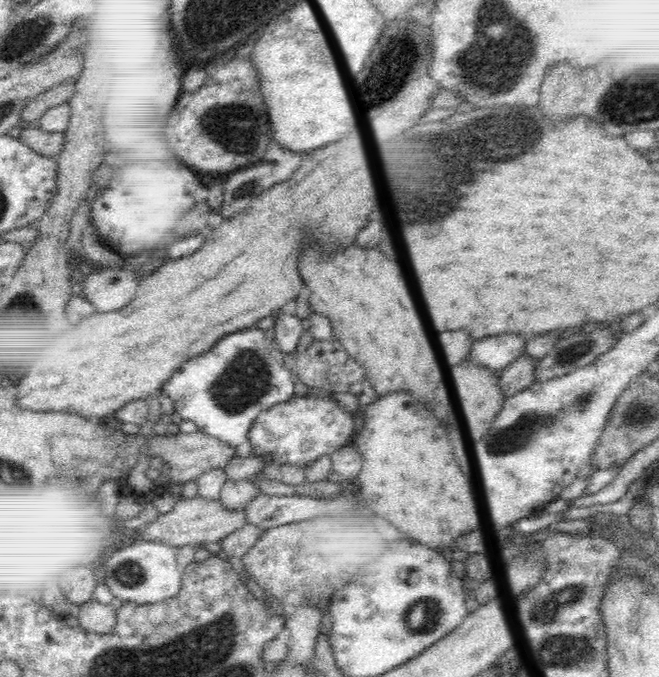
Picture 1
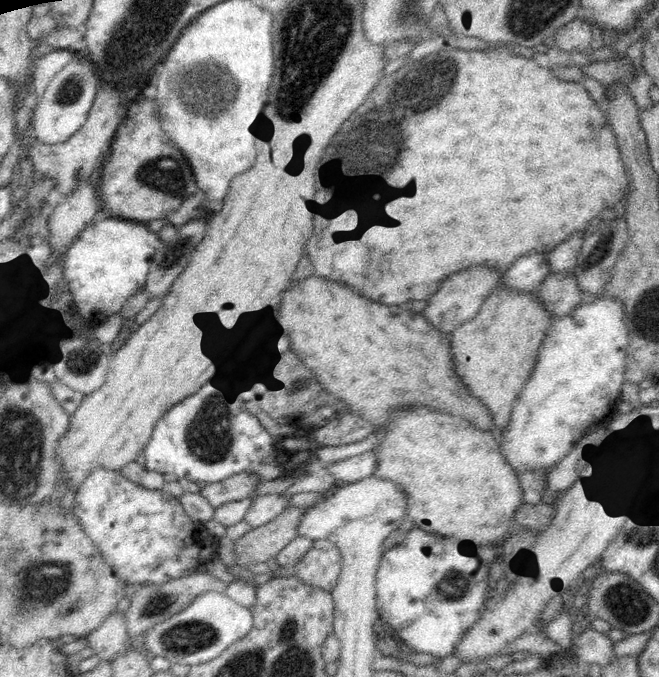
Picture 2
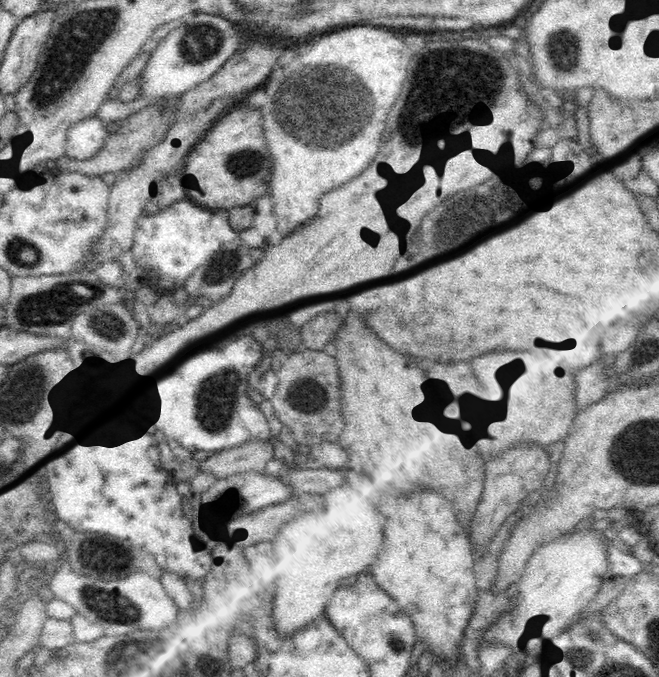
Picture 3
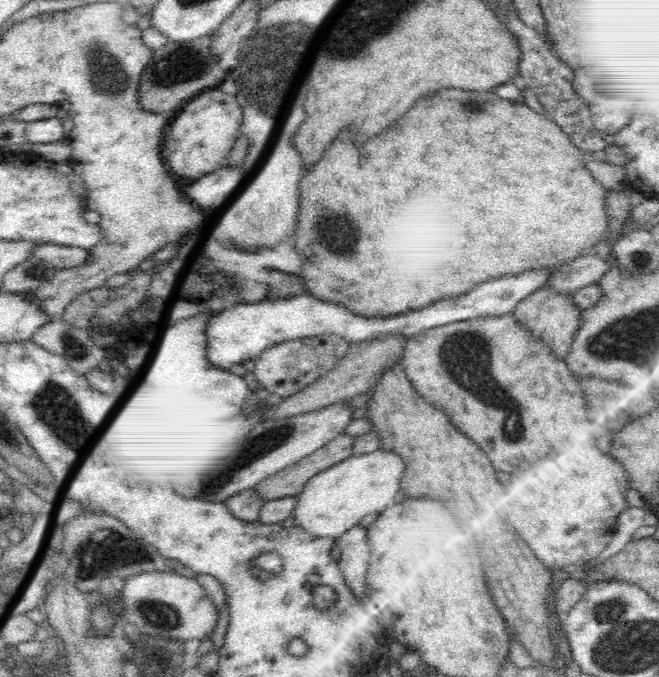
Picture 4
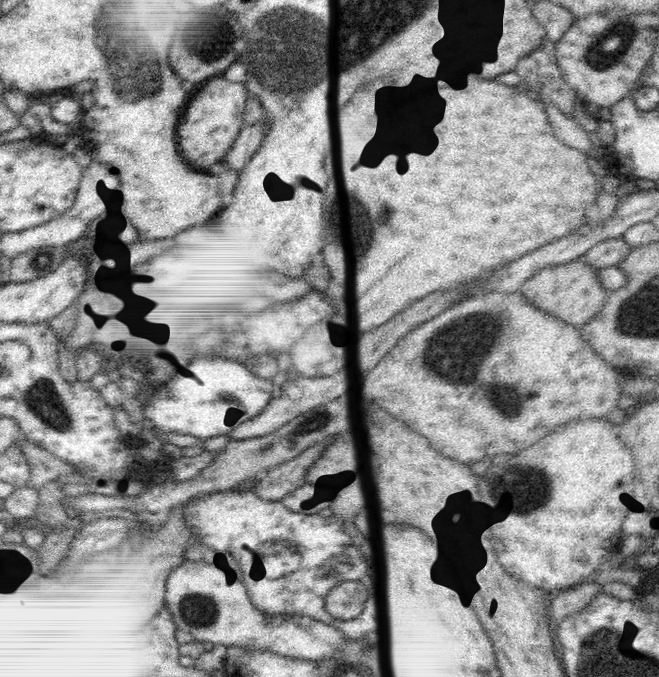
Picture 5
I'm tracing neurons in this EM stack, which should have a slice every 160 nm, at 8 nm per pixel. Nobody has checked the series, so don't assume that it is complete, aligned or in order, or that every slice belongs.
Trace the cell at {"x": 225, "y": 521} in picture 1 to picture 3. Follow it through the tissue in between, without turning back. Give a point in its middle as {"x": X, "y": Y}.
{"x": 262, "y": 525}

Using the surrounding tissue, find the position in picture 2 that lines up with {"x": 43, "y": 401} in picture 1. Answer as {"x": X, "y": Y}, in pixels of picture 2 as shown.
{"x": 54, "y": 499}

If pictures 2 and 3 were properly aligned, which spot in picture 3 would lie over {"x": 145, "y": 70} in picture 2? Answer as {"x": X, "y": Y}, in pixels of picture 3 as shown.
{"x": 266, "y": 66}

